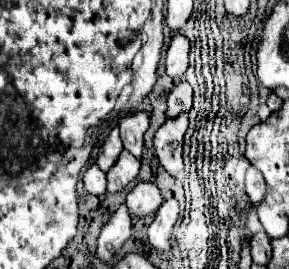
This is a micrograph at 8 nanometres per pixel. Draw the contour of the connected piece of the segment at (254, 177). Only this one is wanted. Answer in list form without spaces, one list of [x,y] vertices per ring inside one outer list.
[[[249,166],[247,170],[247,176],[245,176],[245,192],[249,196],[249,202],[251,204],[259,204],[263,198],[265,198],[265,180],[261,176],[261,172],[257,172],[257,168]]]

